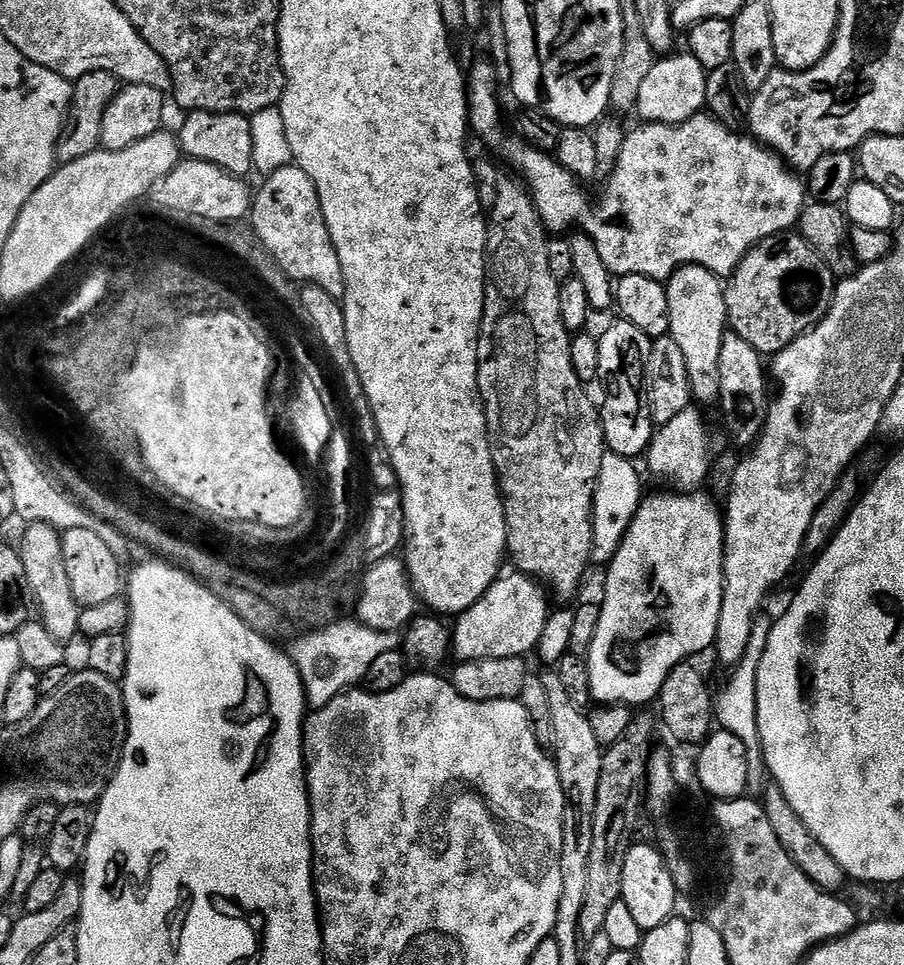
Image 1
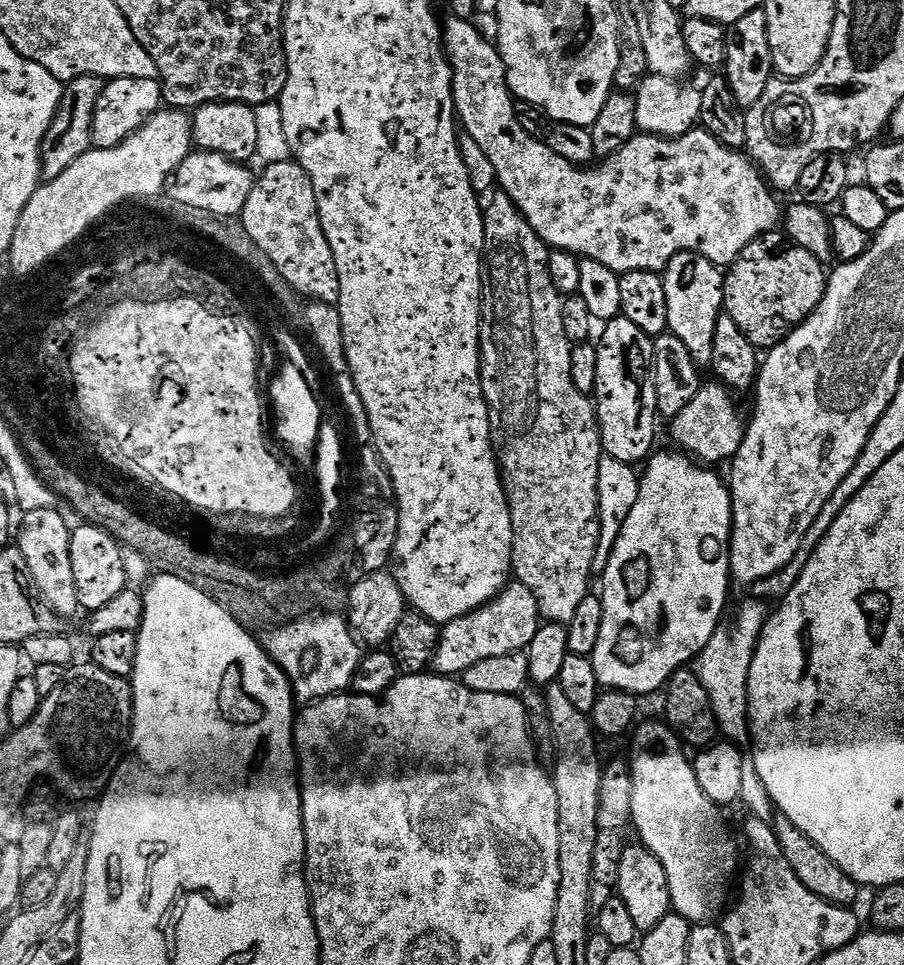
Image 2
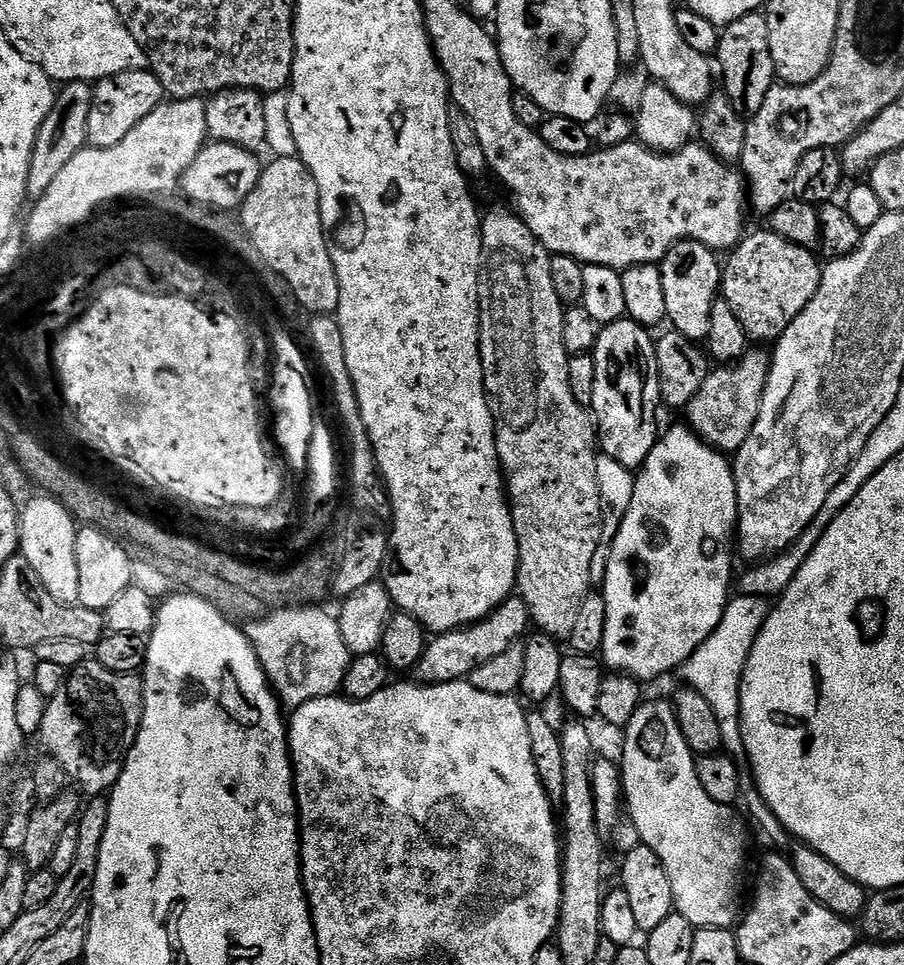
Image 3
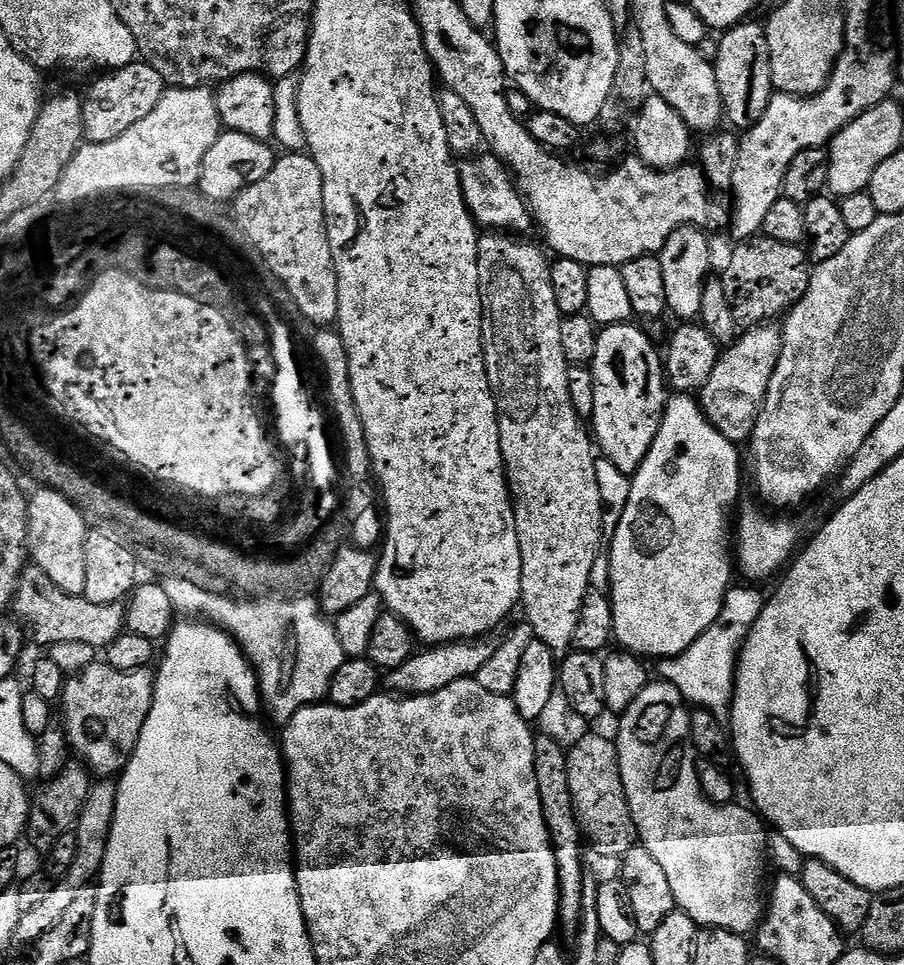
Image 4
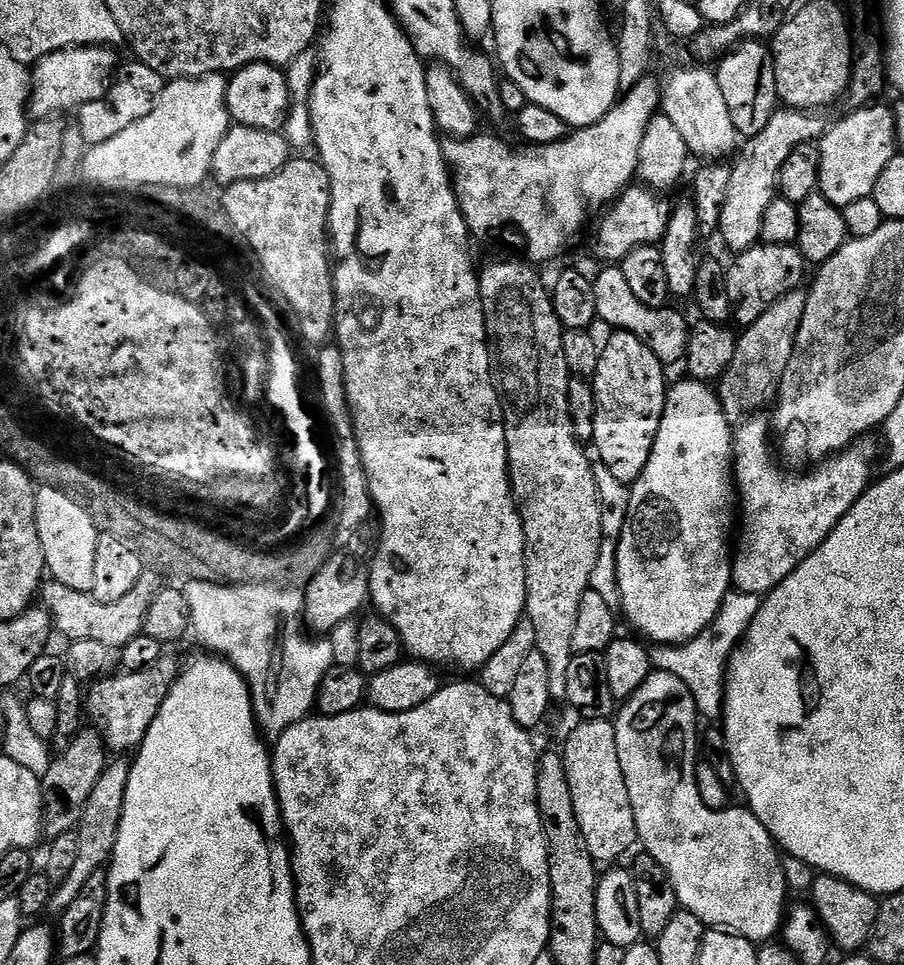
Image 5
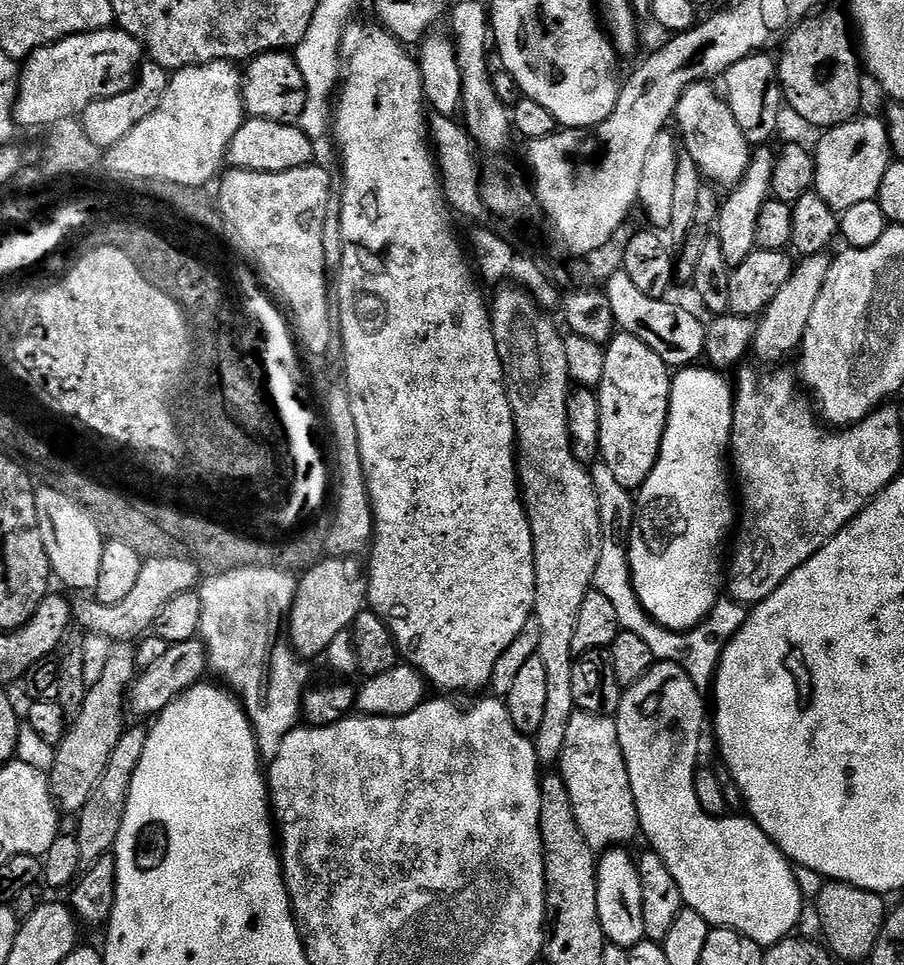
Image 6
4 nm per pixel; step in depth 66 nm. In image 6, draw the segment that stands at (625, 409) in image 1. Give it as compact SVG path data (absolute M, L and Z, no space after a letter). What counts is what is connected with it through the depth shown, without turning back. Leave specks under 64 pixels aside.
M620 332L613 335L608 341L604 353L606 354L606 370L602 374L602 382L598 389L600 398L600 455L599 459L606 466L610 466L610 471L614 474L614 478L618 482L618 486L629 490L638 490L645 482L646 478L650 478L650 470L654 470L654 466L658 462L658 454L662 446L662 438L666 430L666 422L668 421L668 399L670 398L670 390L672 389L673 373L670 371L666 362L662 362L662 358L658 358L658 354L654 354L654 350L650 350L650 346L646 346L646 342L642 342L638 338L634 338L630 334Z

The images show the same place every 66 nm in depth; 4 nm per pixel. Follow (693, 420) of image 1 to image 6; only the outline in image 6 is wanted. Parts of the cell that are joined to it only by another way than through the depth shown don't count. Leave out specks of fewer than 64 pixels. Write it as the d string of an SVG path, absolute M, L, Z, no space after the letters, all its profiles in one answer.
M828 254L818 256L805 256L793 267L790 282L778 290L774 302L759 317L756 326L756 337L752 343L752 352L764 364L776 366L779 360L784 360L788 355L799 349L804 340L806 326L810 322L810 313L818 303L818 294L822 294L822 285L826 283L826 274L830 274L833 257Z

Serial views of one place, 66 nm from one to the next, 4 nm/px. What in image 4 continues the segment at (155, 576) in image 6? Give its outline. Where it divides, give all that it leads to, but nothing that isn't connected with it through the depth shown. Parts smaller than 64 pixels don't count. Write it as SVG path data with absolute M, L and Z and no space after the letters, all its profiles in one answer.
M25 567L16 587L14 612L21 625L40 644L82 642L97 650L106 650L126 628L126 608L123 603L99 604L90 602L84 595L66 594L41 568Z

